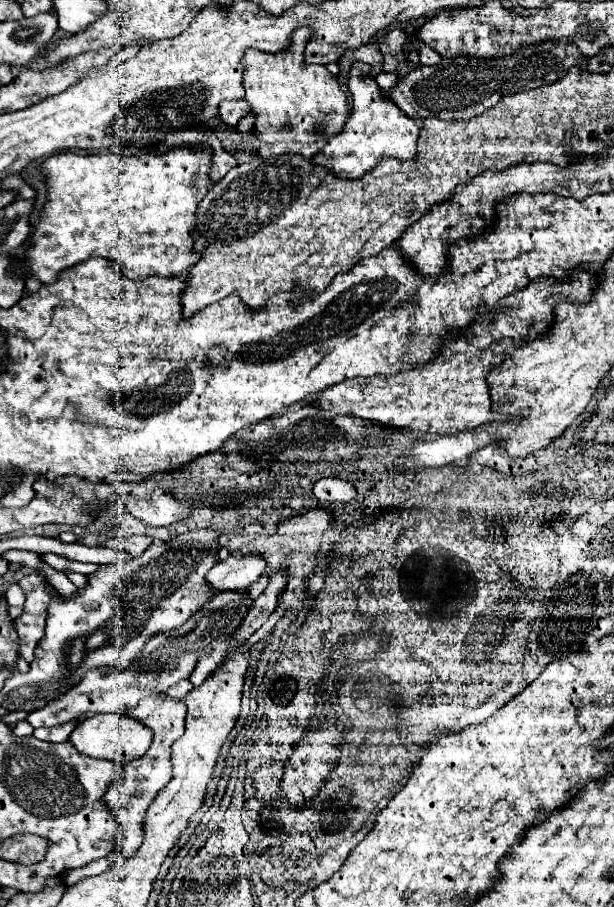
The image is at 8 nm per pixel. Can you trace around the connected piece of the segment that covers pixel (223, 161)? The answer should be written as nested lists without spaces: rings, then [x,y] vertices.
[[[216,148],[216,152],[214,152],[214,162],[212,162],[212,166],[210,166],[210,178],[212,178],[214,182],[218,182],[218,180],[224,178],[224,176],[228,174],[228,170],[234,168],[234,166],[236,166],[236,158],[234,158],[230,152],[226,152],[226,150],[222,150],[222,148]]]

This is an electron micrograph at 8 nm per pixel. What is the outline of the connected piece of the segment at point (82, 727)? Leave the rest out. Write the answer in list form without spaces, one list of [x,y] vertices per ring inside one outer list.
[[[96,714],[78,722],[68,742],[72,742],[72,746],[80,754],[86,754],[92,758],[106,758],[122,766],[144,756],[144,752],[152,744],[152,732],[148,732],[148,728],[144,728],[144,724],[140,724],[136,718],[126,716],[126,714],[124,716],[122,714]]]

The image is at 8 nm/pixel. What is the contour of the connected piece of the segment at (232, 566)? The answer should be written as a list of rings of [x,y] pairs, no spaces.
[[[230,554],[226,560],[218,562],[212,572],[208,572],[208,582],[212,584],[212,592],[242,590],[256,582],[264,568],[266,562],[260,556],[238,558],[238,554]]]

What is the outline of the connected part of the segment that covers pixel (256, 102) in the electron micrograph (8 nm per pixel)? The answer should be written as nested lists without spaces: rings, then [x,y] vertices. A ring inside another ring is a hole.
[[[300,28],[300,32],[292,34],[292,42],[282,52],[266,54],[260,50],[248,50],[244,56],[244,100],[252,104],[252,112],[256,114],[254,134],[264,142],[316,142],[324,136],[330,138],[344,128],[348,106],[338,78],[332,76],[326,66],[304,62],[304,46],[310,38],[312,30]],[[318,122],[326,122],[324,134],[314,134]]]

